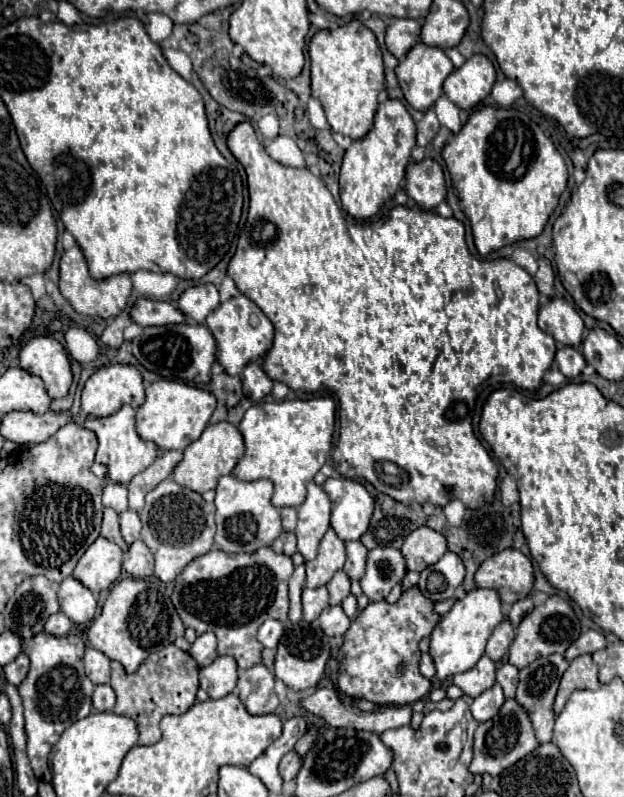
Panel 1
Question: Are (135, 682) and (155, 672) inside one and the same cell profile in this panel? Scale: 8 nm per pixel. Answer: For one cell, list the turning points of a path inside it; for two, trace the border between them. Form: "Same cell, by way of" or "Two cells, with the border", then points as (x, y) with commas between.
Same cell, by way of (146, 684)

